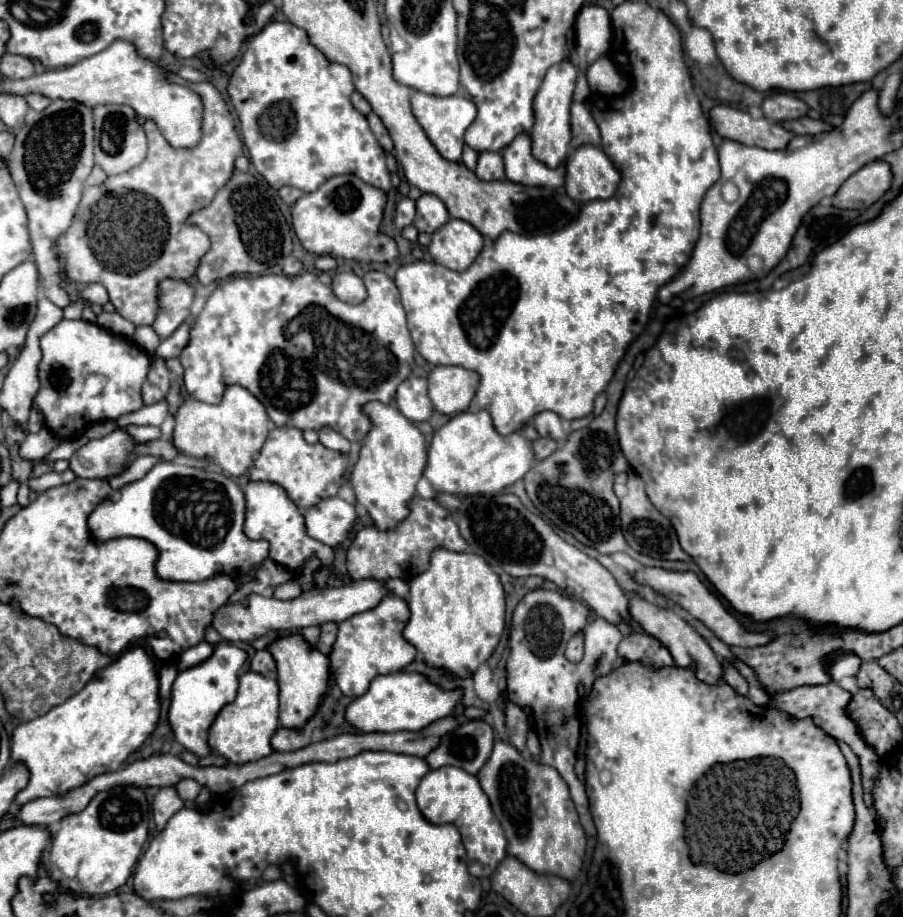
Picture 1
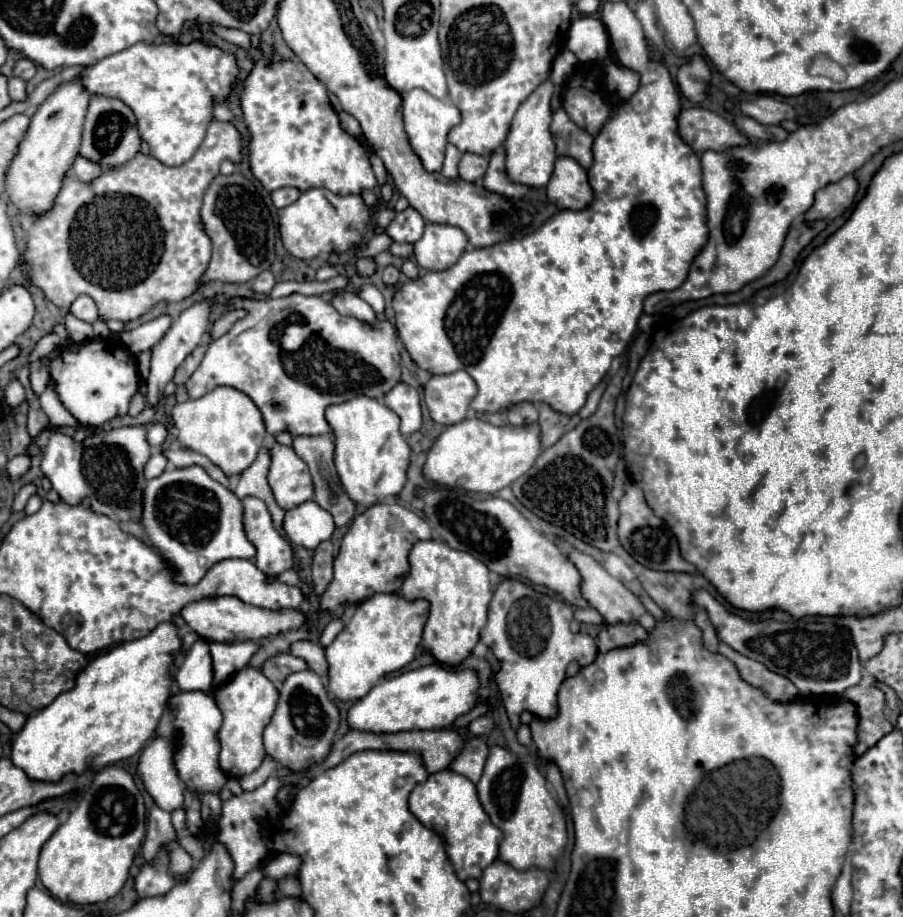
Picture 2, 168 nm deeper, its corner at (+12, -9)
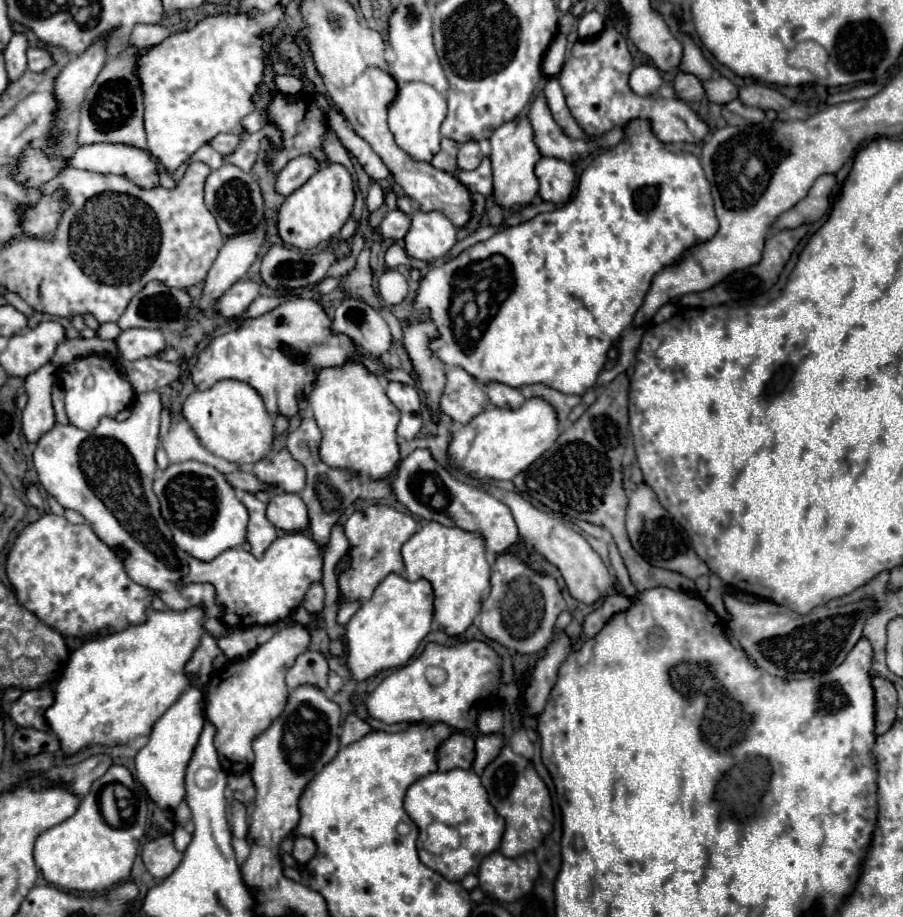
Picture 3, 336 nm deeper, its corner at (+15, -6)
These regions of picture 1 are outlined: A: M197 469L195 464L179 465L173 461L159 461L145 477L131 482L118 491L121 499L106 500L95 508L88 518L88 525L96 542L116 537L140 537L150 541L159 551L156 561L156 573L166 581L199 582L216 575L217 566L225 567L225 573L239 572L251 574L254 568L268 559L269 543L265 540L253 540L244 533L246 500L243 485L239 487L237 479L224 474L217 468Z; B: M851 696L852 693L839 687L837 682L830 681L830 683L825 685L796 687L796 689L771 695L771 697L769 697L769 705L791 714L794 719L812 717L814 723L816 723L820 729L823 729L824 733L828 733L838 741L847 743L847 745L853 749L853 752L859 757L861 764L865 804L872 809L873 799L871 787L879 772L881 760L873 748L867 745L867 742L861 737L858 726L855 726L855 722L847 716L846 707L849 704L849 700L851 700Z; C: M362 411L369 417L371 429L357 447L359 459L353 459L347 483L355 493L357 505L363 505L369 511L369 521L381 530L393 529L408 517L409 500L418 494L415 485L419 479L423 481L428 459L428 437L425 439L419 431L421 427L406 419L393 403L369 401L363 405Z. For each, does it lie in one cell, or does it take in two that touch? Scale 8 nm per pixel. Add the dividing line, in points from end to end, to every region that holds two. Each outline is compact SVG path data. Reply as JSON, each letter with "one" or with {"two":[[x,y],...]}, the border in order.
{"A":"one","B":"one","C":"one"}

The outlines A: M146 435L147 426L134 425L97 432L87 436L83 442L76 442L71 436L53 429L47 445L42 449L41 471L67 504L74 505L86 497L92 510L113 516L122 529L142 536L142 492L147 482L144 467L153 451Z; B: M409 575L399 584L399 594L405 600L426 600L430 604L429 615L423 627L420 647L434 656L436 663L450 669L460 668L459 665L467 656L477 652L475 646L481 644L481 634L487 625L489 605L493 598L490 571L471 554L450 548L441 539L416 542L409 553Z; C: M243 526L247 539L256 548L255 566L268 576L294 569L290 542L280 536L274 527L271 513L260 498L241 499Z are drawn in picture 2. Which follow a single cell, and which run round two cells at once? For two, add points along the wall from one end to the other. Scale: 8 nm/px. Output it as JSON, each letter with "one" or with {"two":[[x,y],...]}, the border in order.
{"A":"one","B":"one","C":"one"}

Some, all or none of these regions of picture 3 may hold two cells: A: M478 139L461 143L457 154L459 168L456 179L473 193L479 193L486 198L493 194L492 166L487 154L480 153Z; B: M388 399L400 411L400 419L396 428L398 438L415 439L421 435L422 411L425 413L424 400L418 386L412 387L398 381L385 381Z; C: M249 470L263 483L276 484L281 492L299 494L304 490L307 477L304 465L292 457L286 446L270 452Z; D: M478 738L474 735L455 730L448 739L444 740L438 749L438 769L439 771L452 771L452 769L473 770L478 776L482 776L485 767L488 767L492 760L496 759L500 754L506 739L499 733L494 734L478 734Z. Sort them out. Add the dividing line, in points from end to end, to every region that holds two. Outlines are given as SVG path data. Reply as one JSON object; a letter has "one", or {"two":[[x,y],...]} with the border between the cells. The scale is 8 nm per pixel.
{"A":{"two":[[482,154],[479,163],[474,168],[459,170]]},"B":"one","C":"one","D":{"two":[[475,739],[474,754],[473,769]]}}

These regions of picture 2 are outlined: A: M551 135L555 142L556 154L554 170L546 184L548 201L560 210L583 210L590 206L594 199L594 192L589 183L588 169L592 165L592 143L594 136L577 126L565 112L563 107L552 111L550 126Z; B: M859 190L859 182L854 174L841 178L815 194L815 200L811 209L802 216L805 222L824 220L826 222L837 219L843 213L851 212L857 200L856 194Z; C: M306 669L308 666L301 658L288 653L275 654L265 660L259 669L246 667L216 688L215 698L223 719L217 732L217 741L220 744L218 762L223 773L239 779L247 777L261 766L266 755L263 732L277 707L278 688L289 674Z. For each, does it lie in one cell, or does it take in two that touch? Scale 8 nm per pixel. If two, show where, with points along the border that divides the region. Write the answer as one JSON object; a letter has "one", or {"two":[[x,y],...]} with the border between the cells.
{"A":{"two":[[558,156],[569,155],[587,169]]},"B":"one","C":{"two":[[257,669],[268,679],[277,689]]}}

